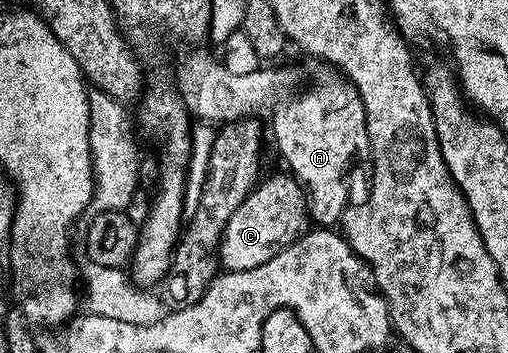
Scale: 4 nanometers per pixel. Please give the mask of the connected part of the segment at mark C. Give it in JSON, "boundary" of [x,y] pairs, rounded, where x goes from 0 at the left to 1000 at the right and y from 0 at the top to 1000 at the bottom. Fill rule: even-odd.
{"boundary":[[[567,490],[537,496],[508,516],[478,581],[455,603],[455,626],[435,663],[431,745],[445,771],[502,762],[518,739],[533,739],[565,694],[591,677],[610,640],[608,581],[600,572],[600,535]]]}

